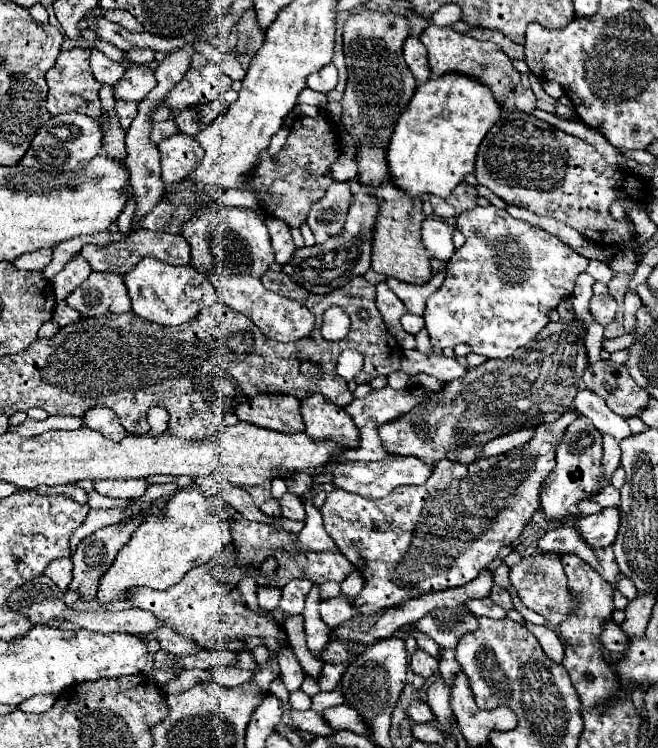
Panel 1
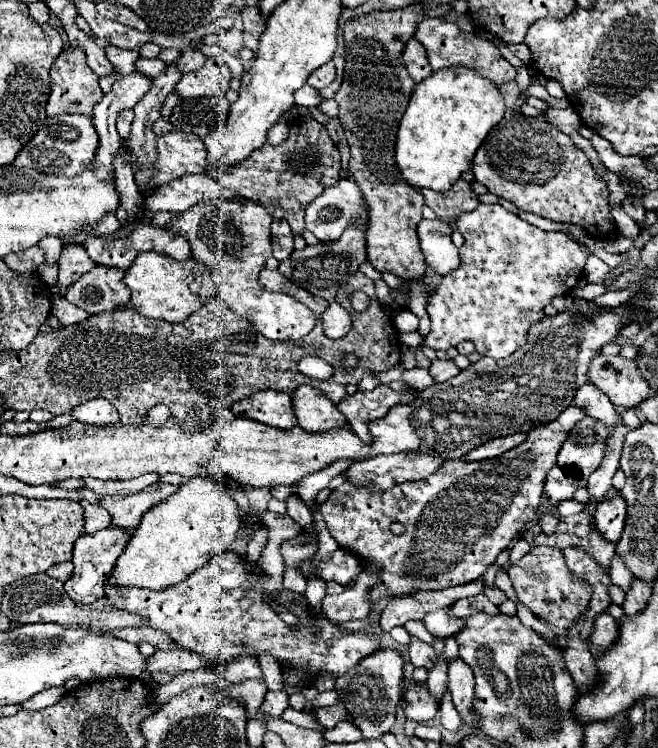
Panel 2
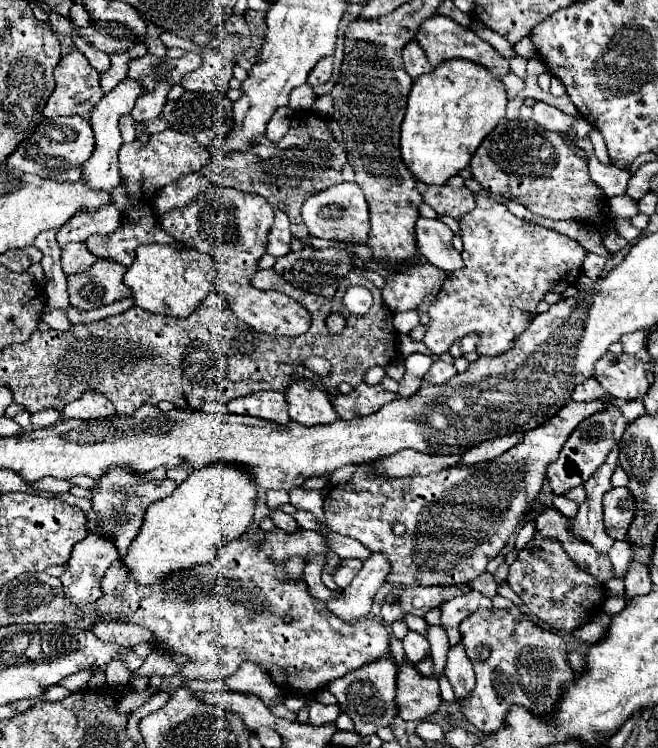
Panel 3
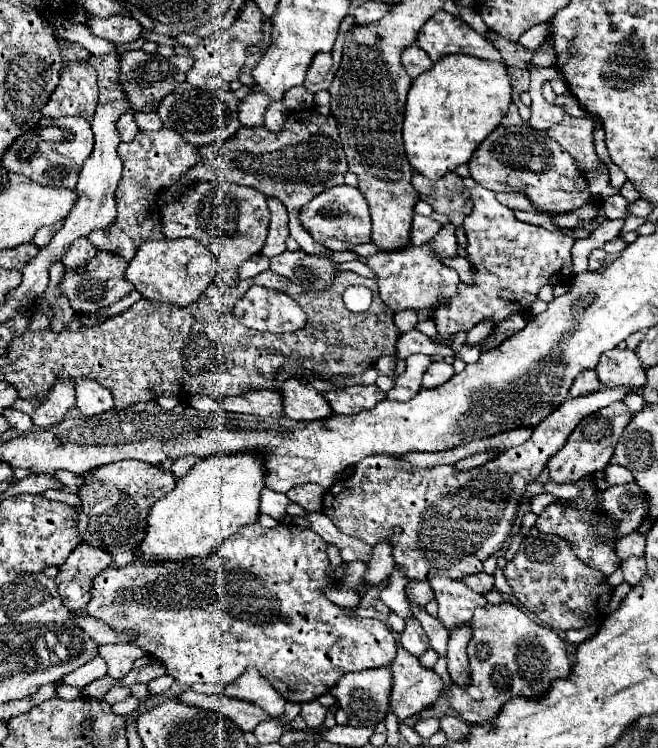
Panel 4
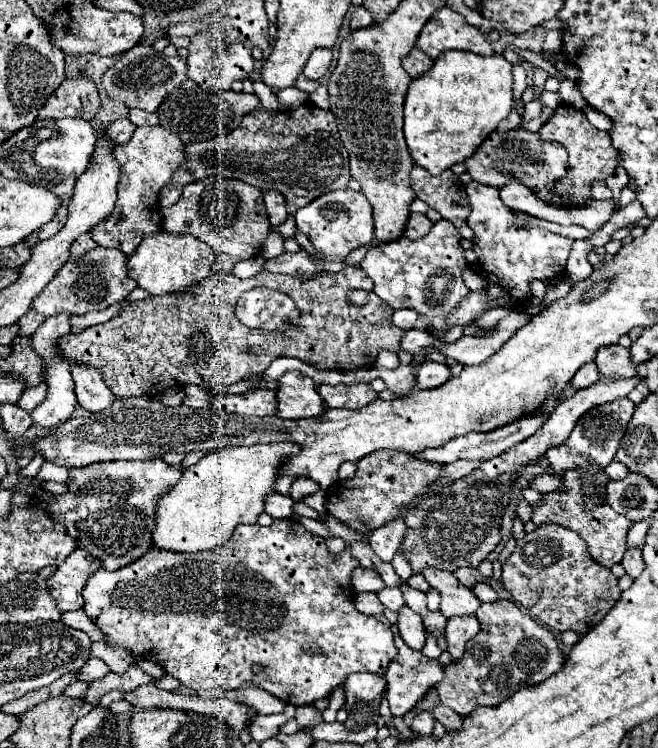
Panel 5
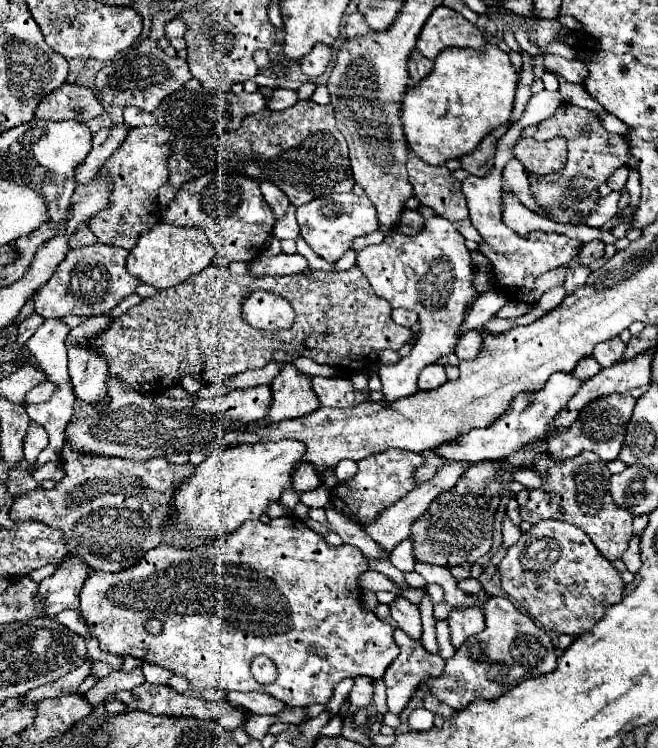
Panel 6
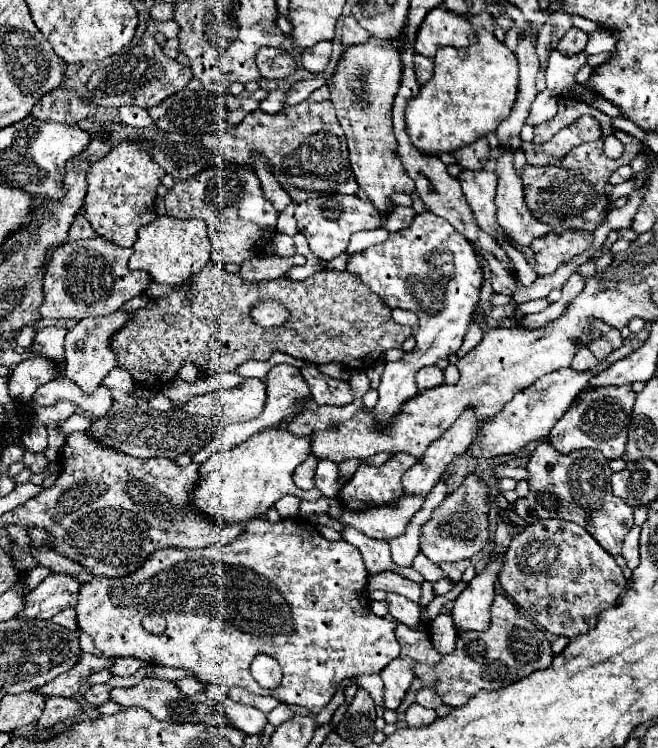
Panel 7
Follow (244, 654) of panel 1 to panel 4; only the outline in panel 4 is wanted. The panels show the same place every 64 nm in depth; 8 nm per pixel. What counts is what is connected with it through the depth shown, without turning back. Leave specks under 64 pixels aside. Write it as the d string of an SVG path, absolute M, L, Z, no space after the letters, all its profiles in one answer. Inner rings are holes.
M246 668L234 682L230 682L224 692L236 698L248 698L262 706L270 716L282 716L286 700L272 688L272 684L258 672L258 668Z

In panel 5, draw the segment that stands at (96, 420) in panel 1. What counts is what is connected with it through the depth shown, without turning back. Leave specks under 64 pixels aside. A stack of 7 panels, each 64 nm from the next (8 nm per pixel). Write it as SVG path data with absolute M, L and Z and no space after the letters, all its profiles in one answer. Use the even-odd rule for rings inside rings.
M72 366L72 376L76 384L76 396L78 404L88 412L102 412L114 402L114 396L110 388L104 384L100 370L96 368L84 368L84 366Z

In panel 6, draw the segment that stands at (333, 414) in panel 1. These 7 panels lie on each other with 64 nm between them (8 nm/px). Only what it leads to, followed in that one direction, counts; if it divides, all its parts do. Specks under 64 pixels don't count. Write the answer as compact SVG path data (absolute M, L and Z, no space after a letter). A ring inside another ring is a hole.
M286 364L274 378L272 386L272 408L266 420L278 422L286 418L300 418L320 408L320 400L312 390L310 376L302 374L296 366Z

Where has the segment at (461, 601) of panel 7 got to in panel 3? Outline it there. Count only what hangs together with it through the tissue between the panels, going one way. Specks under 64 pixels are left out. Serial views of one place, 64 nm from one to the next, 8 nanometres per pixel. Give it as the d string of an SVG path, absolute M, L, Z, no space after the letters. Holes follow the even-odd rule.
M460 644L456 648L450 648L444 674L454 688L456 702L462 704L462 700L466 696L470 696L470 692L474 688L474 668L472 668L472 662L468 660L468 656L464 656L464 648L460 648Z

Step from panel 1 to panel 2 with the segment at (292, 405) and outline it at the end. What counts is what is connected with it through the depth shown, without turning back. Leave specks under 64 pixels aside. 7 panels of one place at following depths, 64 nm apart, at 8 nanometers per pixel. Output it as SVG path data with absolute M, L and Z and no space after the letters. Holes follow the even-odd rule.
M274 390L256 392L256 396L236 402L232 406L232 412L234 416L270 424L280 430L290 430L298 426L298 420L292 410L292 396L284 392L274 392Z

